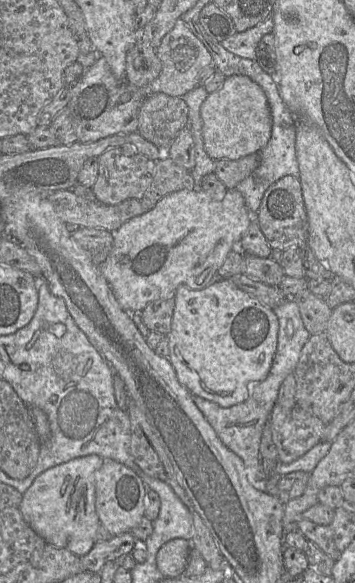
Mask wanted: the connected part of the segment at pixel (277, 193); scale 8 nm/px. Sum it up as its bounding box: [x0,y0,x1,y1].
[257,175,308,249]

